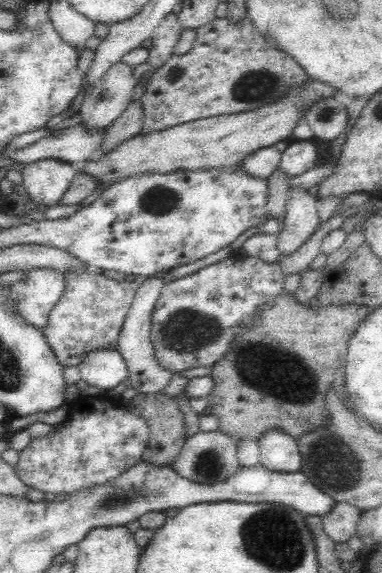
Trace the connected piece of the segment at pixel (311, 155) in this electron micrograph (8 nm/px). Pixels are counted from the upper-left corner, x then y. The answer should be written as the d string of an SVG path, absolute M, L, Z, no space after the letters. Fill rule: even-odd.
M300 140L291 143L281 152L280 164L278 166L288 176L295 177L315 167L319 159L321 159L321 151L317 147L317 143Z

